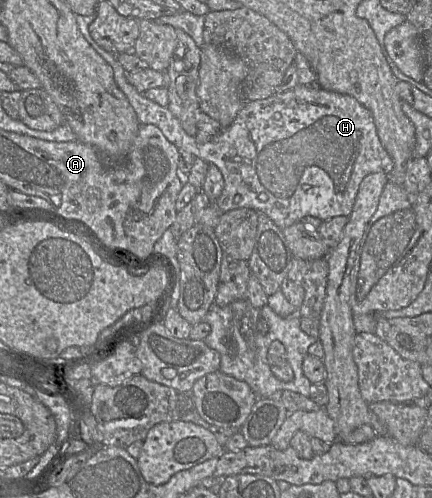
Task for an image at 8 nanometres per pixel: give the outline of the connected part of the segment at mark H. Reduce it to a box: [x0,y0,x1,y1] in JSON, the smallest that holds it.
[193,85,392,229]

